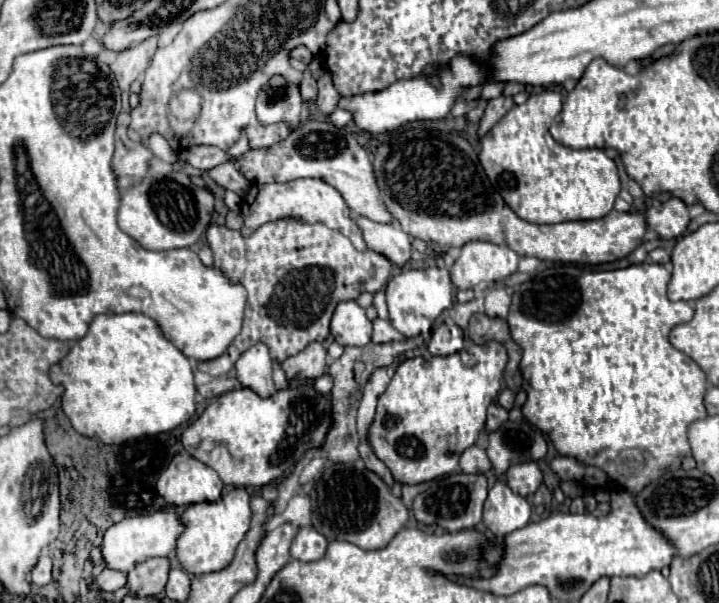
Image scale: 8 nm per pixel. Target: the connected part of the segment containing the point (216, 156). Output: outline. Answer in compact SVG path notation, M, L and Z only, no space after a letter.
M193 146L193 148L187 148L179 154L179 158L187 160L193 168L199 168L203 172L219 166L219 164L225 164L225 162L233 162L233 156L227 154L225 150L221 148L215 148L215 146Z

